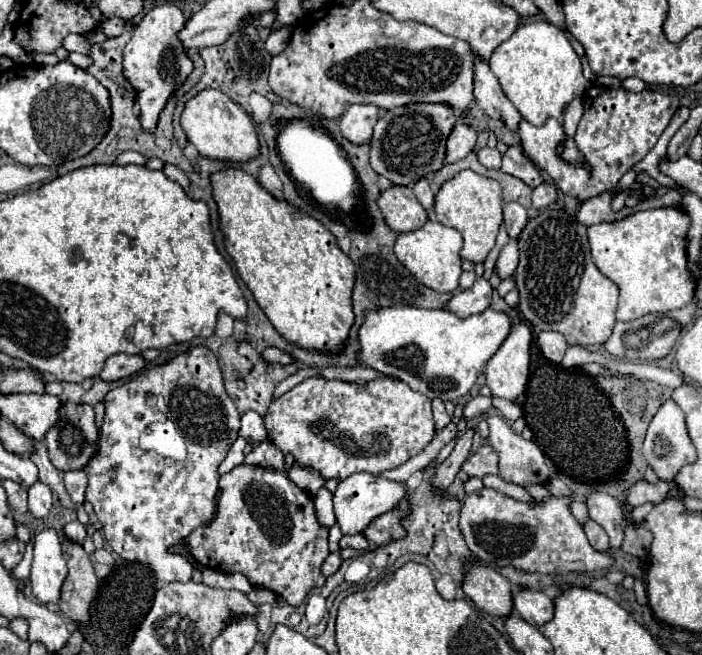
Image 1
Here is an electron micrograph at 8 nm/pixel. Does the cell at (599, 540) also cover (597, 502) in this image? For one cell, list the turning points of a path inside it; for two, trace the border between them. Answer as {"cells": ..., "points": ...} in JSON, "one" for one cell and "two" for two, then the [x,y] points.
{"cells":"two","points":[[589,518],[596,521],[596,523],[599,523],[606,530],[606,533],[609,537],[609,546],[611,547],[611,549]]}

